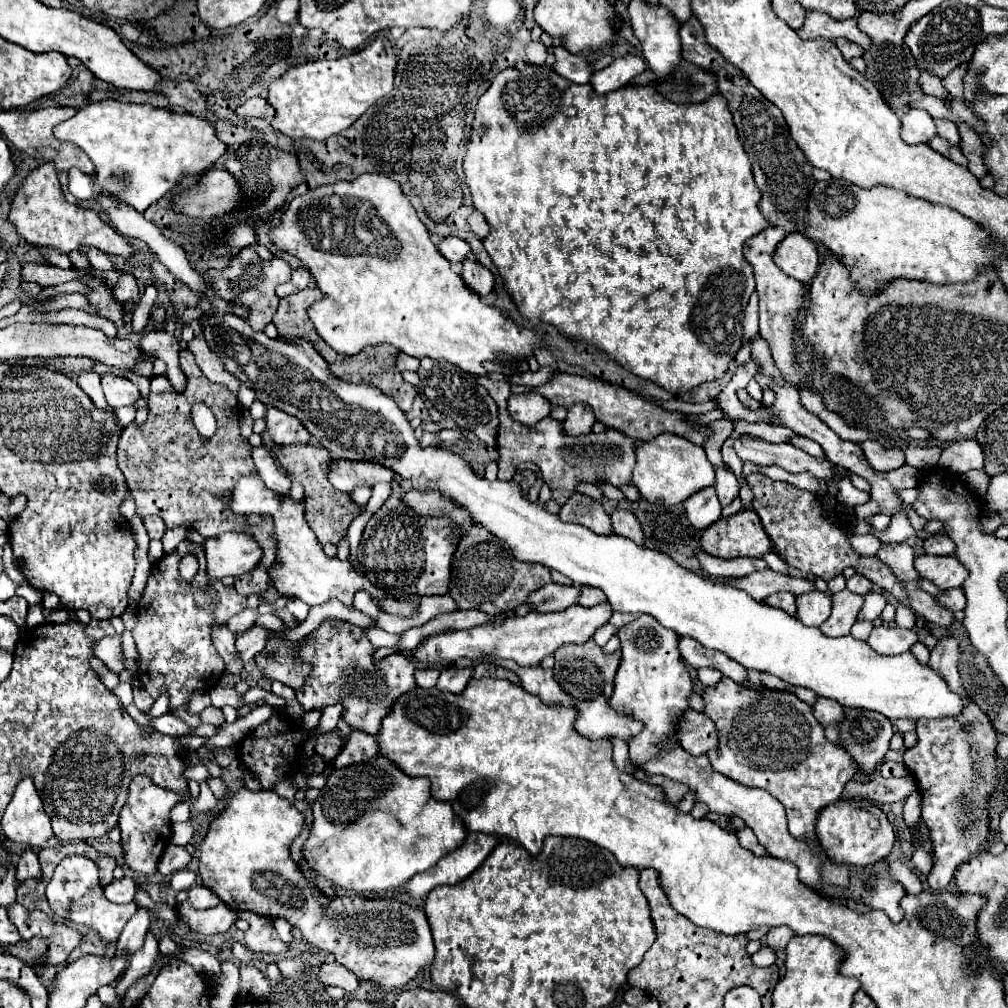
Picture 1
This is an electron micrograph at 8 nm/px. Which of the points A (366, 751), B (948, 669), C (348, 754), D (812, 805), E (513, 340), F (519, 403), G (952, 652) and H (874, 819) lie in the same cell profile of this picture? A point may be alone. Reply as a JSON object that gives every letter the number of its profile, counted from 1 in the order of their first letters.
{"A":1,"B":2,"C":1,"D":3,"E":4,"F":5,"G":2,"H":6}

